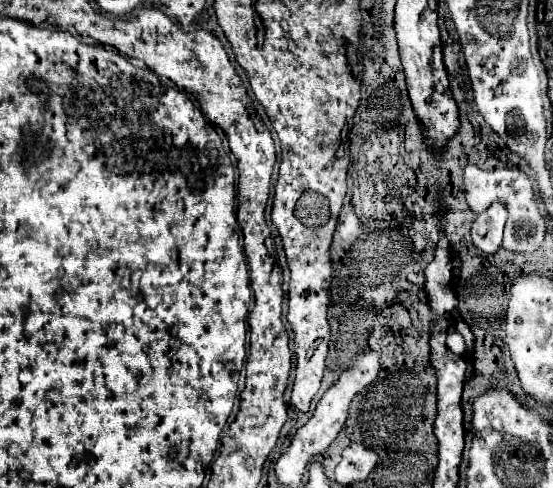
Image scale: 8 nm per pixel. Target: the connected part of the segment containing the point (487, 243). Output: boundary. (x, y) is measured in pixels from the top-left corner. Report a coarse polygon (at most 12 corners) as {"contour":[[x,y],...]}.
{"contour":[[492,203],[472,225],[472,241],[484,253],[502,247],[506,209]]}

